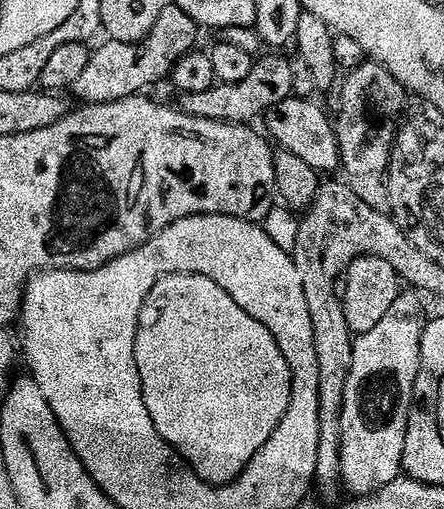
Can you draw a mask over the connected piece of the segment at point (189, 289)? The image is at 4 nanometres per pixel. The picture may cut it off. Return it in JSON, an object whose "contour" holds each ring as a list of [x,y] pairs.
{"contour":[[[172,271],[172,272],[170,272],[170,273],[168,273],[168,274],[166,274],[166,275],[164,275],[164,276],[162,276],[162,277],[160,277],[160,278],[159,278],[159,281],[158,281],[158,283],[156,283],[156,285],[155,285],[155,286],[154,286],[154,287],[153,287],[153,291],[149,291],[149,295],[148,295],[148,296],[147,296],[147,298],[145,298],[145,300],[143,300],[143,306],[142,306],[142,307],[141,307],[141,315],[140,315],[140,316],[139,316],[139,338],[138,338],[138,339],[137,339],[137,349],[138,349],[138,354],[139,354],[139,365],[140,365],[140,369],[141,369],[141,370],[142,370],[142,372],[143,372],[143,375],[144,375],[144,392],[145,392],[145,393],[147,393],[147,394],[149,394],[149,397],[150,397],[150,400],[151,400],[151,401],[152,401],[152,402],[153,402],[153,405],[154,405],[154,408],[155,408],[155,409],[156,409],[156,410],[158,410],[158,412],[159,412],[159,413],[160,413],[160,414],[161,414],[161,417],[162,417],[162,413],[161,413],[161,412],[163,412],[163,417],[164,417],[164,418],[163,418],[163,417],[162,417],[162,420],[163,420],[163,421],[164,421],[164,422],[166,422],[166,421],[165,421],[165,420],[167,420],[167,421],[168,421],[168,423],[169,423],[169,424],[171,424],[171,429],[172,429],[172,431],[173,431],[173,432],[175,432],[175,433],[176,433],[176,435],[177,435],[177,436],[179,436],[179,437],[180,437],[180,439],[181,439],[181,440],[183,440],[183,441],[184,441],[184,443],[185,443],[185,444],[187,444],[187,445],[188,445],[188,447],[189,447],[189,448],[191,448],[191,449],[192,449],[192,451],[193,451],[193,452],[195,452],[195,453],[200,453],[200,455],[201,455],[201,456],[203,456],[203,457],[204,457],[204,459],[205,459],[205,460],[207,460],[207,461],[208,461],[208,463],[209,463],[209,464],[211,464],[211,465],[212,465],[212,467],[213,467],[213,468],[215,468],[215,469],[216,469],[216,471],[217,471],[217,472],[219,472],[219,473],[231,473],[231,474],[230,474],[230,475],[238,475],[238,474],[240,474],[240,473],[242,473],[242,472],[243,472],[243,470],[244,470],[244,469],[246,469],[246,468],[247,468],[247,464],[248,464],[248,463],[250,463],[250,461],[252,461],[252,460],[253,460],[253,458],[254,458],[254,457],[255,457],[255,456],[256,456],[256,455],[257,455],[257,451],[261,451],[261,447],[265,447],[265,443],[266,443],[266,442],[267,442],[267,441],[268,441],[268,439],[270,439],[270,437],[271,437],[271,436],[272,436],[272,435],[273,435],[273,431],[277,431],[277,427],[278,427],[278,426],[279,426],[279,424],[280,424],[280,423],[281,423],[281,419],[282,419],[282,418],[283,418],[283,416],[284,416],[284,415],[285,415],[285,411],[286,411],[286,410],[287,410],[287,409],[288,409],[288,407],[290,407],[290,406],[291,406],[291,395],[292,395],[292,392],[293,392],[293,365],[292,365],[292,362],[291,362],[291,361],[290,361],[290,360],[289,360],[289,357],[288,357],[288,354],[287,354],[287,353],[286,353],[286,352],[285,352],[285,349],[284,349],[284,353],[285,353],[285,354],[283,354],[283,349],[282,349],[282,347],[281,347],[281,346],[279,346],[279,341],[280,341],[280,338],[279,338],[279,337],[278,337],[278,336],[277,336],[277,333],[276,333],[276,330],[275,330],[275,329],[274,329],[274,328],[272,328],[272,326],[271,326],[271,325],[270,325],[270,324],[268,324],[268,322],[267,322],[267,321],[266,321],[266,320],[263,320],[263,319],[260,319],[260,318],[259,318],[259,317],[258,317],[258,316],[256,316],[256,314],[255,314],[255,313],[254,313],[254,312],[252,312],[252,310],[251,310],[251,309],[250,309],[250,308],[248,308],[248,306],[247,306],[247,305],[246,305],[246,304],[244,304],[244,302],[243,302],[243,301],[242,301],[242,300],[240,300],[240,298],[239,298],[239,297],[238,297],[238,296],[236,296],[236,297],[237,297],[237,298],[235,298],[235,297],[234,297],[234,295],[233,295],[233,294],[231,294],[231,293],[230,293],[230,291],[229,291],[229,290],[227,290],[227,289],[226,289],[226,287],[225,287],[225,286],[223,286],[223,285],[218,285],[218,283],[217,283],[217,282],[215,282],[215,281],[214,281],[214,279],[215,279],[215,280],[216,280],[216,278],[215,278],[215,277],[214,277],[214,276],[211,276],[211,275],[208,275],[208,274],[207,274],[207,273],[206,273],[206,272],[203,272],[203,271],[195,271],[195,272],[199,272],[199,273],[183,273],[183,272],[184,272],[184,271]]]}

